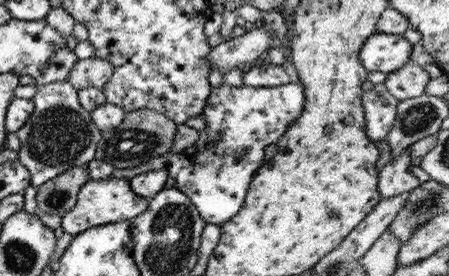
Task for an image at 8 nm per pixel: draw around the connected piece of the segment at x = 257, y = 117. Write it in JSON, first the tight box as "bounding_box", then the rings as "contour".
{"bounding_box":[88,82,305,225],"contour":[[[224,82],[220,87],[213,88],[211,96],[206,100],[206,106],[200,114],[207,122],[206,130],[199,132],[199,139],[190,148],[176,154],[173,152],[162,154],[136,168],[113,168],[106,162],[92,159],[88,162],[88,169],[90,169],[88,179],[100,180],[112,176],[132,179],[138,173],[150,171],[150,169],[168,169],[170,177],[176,180],[175,188],[186,194],[196,205],[202,220],[207,224],[222,225],[240,212],[250,189],[252,176],[264,163],[266,146],[278,143],[278,139],[296,123],[298,118],[301,118],[305,110],[303,108],[304,97],[302,84],[288,83],[263,88],[253,88],[243,84],[241,88],[234,89]]]}

